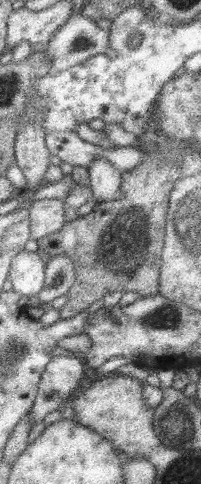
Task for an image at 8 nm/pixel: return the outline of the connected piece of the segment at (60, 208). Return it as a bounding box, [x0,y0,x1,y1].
[31,198,68,241]

